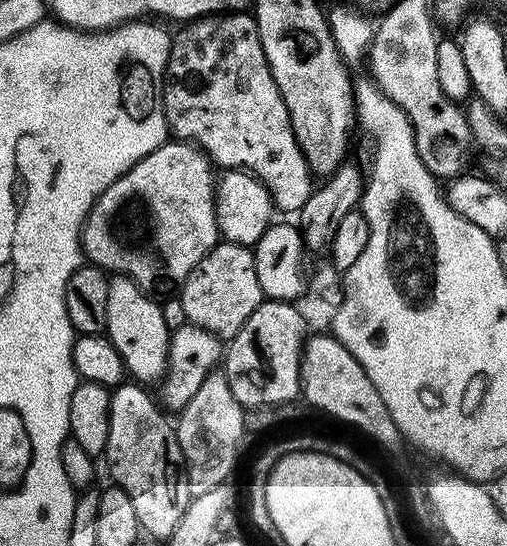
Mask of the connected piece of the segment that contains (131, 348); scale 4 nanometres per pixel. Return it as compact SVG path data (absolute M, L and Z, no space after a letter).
M118 275L110 278L105 335L117 347L128 374L136 382L147 387L162 382L167 372L167 348L171 334L165 323L162 304L133 279Z

